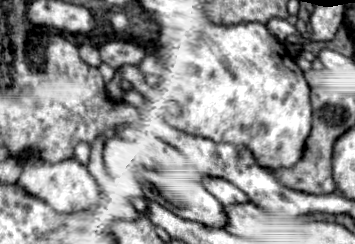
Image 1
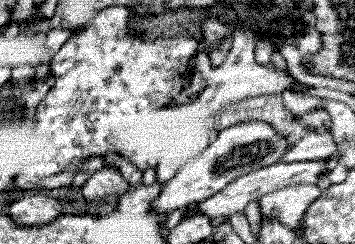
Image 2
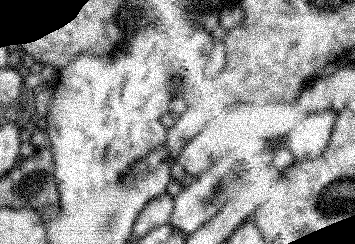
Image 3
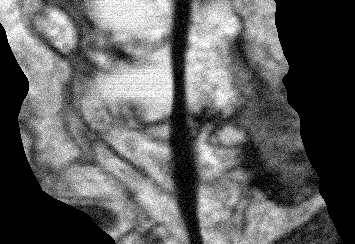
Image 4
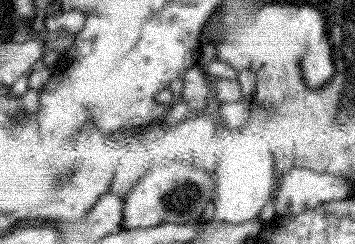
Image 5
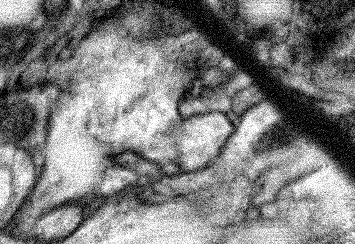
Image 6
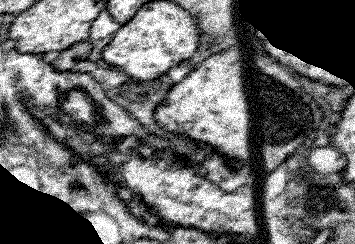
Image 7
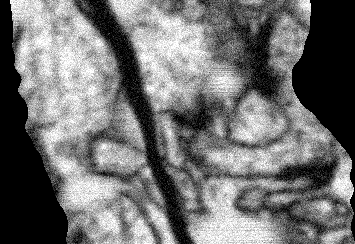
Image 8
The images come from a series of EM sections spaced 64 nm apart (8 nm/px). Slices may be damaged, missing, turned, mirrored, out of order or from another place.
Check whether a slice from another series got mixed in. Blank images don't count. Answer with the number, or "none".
7

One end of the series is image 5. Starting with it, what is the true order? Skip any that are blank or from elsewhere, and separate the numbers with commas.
5, 1, 3, 4, 2, 6, 8

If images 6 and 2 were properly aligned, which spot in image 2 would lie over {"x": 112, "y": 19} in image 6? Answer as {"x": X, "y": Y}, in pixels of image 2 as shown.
{"x": 86, "y": 30}

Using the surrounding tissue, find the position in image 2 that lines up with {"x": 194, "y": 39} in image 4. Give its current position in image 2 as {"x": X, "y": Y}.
{"x": 115, "y": 53}

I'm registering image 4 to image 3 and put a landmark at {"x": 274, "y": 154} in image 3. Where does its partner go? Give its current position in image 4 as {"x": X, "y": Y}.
{"x": 168, "y": 222}

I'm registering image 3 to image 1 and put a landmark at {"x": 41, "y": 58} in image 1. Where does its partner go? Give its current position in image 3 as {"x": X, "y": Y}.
{"x": 278, "y": 7}

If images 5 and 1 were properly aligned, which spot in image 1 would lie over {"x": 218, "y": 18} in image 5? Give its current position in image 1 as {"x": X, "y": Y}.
{"x": 132, "y": 21}

